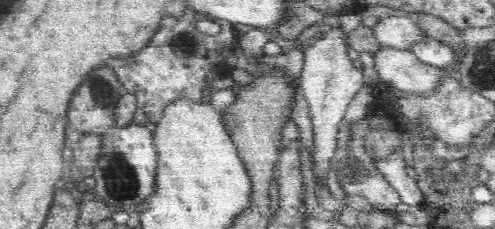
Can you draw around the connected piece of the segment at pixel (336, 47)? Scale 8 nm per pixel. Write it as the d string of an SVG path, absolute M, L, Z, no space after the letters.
M341 27L326 28L321 38L316 37L305 46L303 69L298 79L301 86L313 126L313 156L315 156L314 174L327 184L327 172L330 168L330 159L336 150L336 134L348 104L363 84L361 70L352 65L348 57L349 44L346 43L346 34Z

